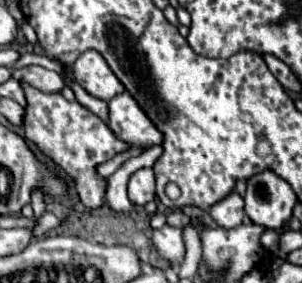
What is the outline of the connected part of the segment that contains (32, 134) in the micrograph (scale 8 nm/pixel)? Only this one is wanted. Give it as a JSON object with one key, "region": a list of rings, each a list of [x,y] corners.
{"region":[[[20,83],[26,95],[26,113],[24,113],[24,131],[26,139],[36,143],[36,147],[50,157],[76,185],[80,201],[96,209],[104,203],[104,181],[96,177],[96,165],[128,149],[126,143],[118,141],[108,125],[96,117],[90,109],[78,101],[66,101],[60,93],[42,93],[28,83]]]}

